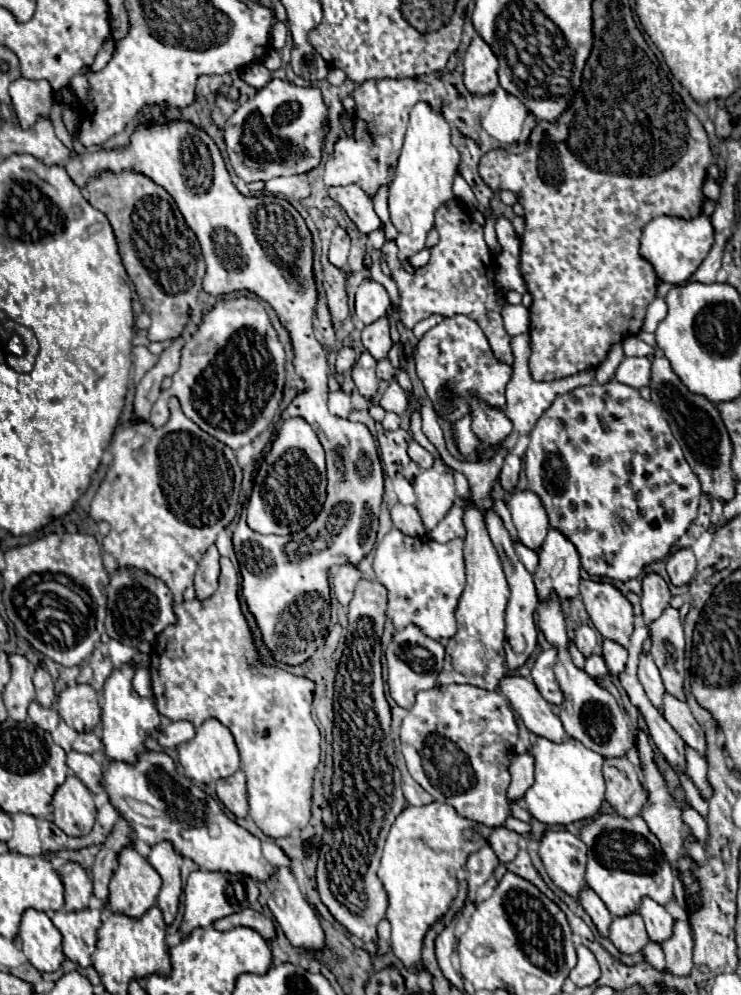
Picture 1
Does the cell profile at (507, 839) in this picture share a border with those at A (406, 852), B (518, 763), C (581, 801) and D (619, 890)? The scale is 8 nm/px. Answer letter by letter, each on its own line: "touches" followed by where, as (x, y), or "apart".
A: touches (489, 836)
B: apart
C: apart
D: apart

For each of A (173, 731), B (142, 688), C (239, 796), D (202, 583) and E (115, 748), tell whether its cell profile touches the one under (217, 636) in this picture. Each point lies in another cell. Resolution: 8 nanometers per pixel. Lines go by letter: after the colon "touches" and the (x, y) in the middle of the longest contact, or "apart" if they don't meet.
A: touches (185, 719)
B: touches (151, 682)
C: touches (246, 790)
D: touches (218, 583)
E: touches (155, 706)

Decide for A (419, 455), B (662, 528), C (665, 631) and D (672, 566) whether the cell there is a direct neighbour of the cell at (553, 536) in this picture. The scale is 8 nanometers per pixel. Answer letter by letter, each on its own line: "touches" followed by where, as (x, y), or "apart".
A: apart
B: touches (570, 542)
C: apart
D: apart

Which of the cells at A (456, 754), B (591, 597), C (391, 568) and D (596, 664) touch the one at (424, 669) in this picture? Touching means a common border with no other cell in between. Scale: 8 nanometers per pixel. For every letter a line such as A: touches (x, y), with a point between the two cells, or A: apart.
A: touches (420, 691)
B: apart
C: touches (421, 631)
D: apart

